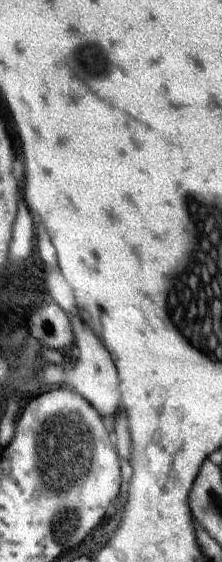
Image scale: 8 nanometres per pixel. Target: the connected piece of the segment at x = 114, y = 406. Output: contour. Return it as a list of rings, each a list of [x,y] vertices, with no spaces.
[[[72,316],[70,322],[72,323],[72,328],[74,328],[74,344],[76,344],[74,348],[76,352],[80,352],[72,365],[74,367],[74,378],[76,378],[72,389],[90,402],[102,416],[110,416],[111,423],[116,414],[118,414],[121,401],[120,381],[116,366],[114,366],[112,358],[108,356],[104,344],[94,336],[94,332],[88,328],[88,324],[84,324],[80,320],[80,316]]]

